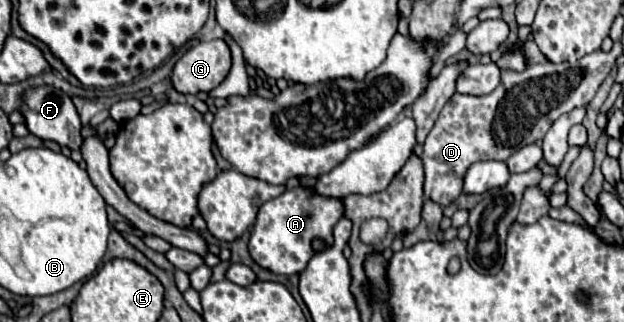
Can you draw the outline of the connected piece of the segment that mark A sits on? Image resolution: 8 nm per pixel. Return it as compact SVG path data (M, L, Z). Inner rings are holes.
M293 187L279 197L261 205L257 221L249 239L251 257L265 269L281 275L301 273L309 259L315 255L313 241L321 239L327 247L333 245L333 227L343 217L341 199L321 197L311 187Z

